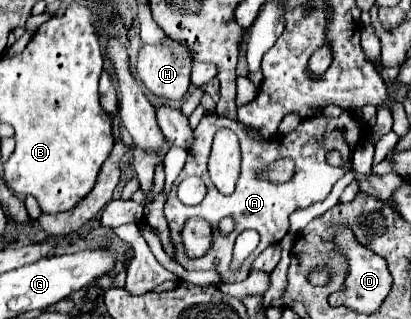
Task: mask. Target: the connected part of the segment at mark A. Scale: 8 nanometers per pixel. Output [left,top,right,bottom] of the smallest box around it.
[164,110,366,282]

